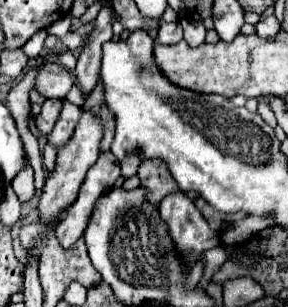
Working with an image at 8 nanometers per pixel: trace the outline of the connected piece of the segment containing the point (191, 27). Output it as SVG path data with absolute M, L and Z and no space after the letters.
M181 18L179 24L183 26L183 32L185 32L185 42L189 42L189 46L201 46L205 42L205 26L195 22L195 20L189 20L189 18Z

